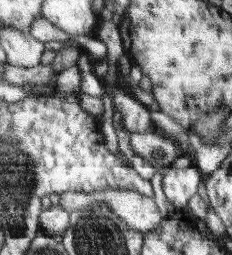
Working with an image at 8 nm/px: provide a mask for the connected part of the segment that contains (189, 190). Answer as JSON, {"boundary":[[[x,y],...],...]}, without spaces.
{"boundary":[[[195,165],[186,169],[166,168],[163,172],[163,192],[176,209],[187,211],[190,199],[198,194],[203,175]]]}

